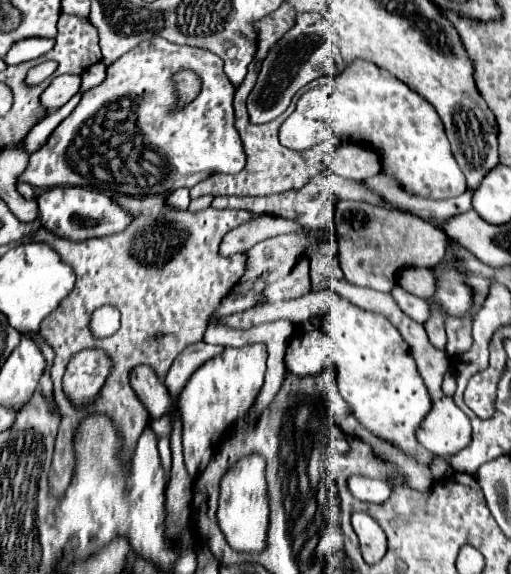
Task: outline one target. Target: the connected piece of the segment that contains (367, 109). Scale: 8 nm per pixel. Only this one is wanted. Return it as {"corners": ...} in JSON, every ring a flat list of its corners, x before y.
{"corners":[[356,60,333,78,322,76,320,81,314,81,314,87,300,96,296,110,278,128,278,138,282,146,292,150,322,146,322,160,328,173,332,172,328,168,328,154,338,146,354,144,380,150,388,174,414,194,430,192,430,198,442,200,466,190,464,174,450,152,436,110,422,100,422,96,408,90,398,78,372,62]]}

